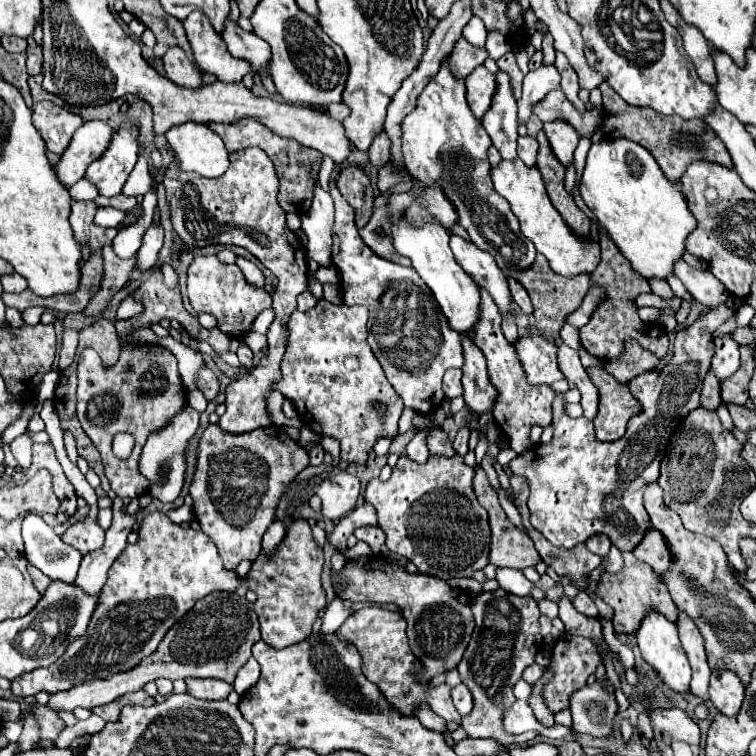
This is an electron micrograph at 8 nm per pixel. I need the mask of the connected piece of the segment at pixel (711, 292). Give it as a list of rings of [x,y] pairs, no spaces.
[[[678,261],[674,275],[684,283],[690,295],[708,309],[718,307],[730,299],[730,293],[726,293],[726,287],[710,271],[698,271],[698,269],[692,269],[686,261]]]

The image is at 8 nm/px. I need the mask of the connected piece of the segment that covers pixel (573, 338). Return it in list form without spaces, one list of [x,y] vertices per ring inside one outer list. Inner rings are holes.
[[[564,323],[560,337],[562,337],[564,345],[568,345],[568,347],[572,347],[572,349],[576,349],[576,351],[582,349],[582,345],[580,345],[580,337],[578,337],[578,329],[574,329],[572,325]]]

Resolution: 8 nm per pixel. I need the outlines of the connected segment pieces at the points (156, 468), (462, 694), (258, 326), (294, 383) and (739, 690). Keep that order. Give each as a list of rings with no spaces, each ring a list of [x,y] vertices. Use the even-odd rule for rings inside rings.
[[[186,405],[182,409],[182,413],[178,413],[178,417],[174,417],[174,421],[170,421],[170,425],[166,425],[164,431],[152,433],[142,449],[142,457],[140,457],[140,471],[144,473],[144,477],[150,481],[150,489],[148,493],[154,499],[160,499],[162,503],[172,503],[178,495],[180,489],[184,485],[184,451],[190,443],[190,439],[194,437],[196,429],[198,429],[198,419],[200,413],[190,409],[190,405]]]
[[[460,683],[460,685],[452,687],[452,701],[454,701],[454,705],[456,705],[456,709],[458,709],[460,715],[470,713],[470,709],[472,709],[472,697],[470,697],[470,691],[466,689],[466,685]]]
[[[272,308],[264,309],[252,324],[251,331],[266,335],[270,324],[275,318]]]
[[[320,299],[316,307],[306,313],[294,311],[286,323],[288,327],[288,343],[286,353],[280,363],[282,379],[272,383],[272,389],[278,389],[288,401],[294,403],[298,419],[308,425],[318,435],[336,437],[342,445],[340,459],[348,463],[364,463],[368,459],[370,449],[380,437],[394,439],[398,433],[398,419],[402,415],[402,399],[394,393],[394,387],[386,381],[382,373],[382,365],[374,357],[370,345],[366,343],[366,323],[368,309],[362,305],[334,305],[326,299]]]
[[[712,671],[710,701],[722,715],[736,717],[744,701],[742,681],[738,681],[738,677],[734,677],[734,673],[730,671]]]

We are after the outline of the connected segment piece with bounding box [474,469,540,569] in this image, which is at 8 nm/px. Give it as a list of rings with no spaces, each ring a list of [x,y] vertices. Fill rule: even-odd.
[[[476,469],[476,477],[474,477],[474,491],[478,501],[482,503],[482,507],[488,511],[490,515],[490,529],[492,529],[492,545],[490,545],[490,563],[498,565],[498,567],[514,567],[514,569],[524,569],[530,565],[536,565],[540,561],[538,551],[534,549],[534,543],[528,535],[524,535],[518,527],[514,527],[510,523],[510,519],[506,517],[504,509],[498,503],[498,495],[494,491],[494,487],[488,483],[488,477],[484,473],[484,469]]]

